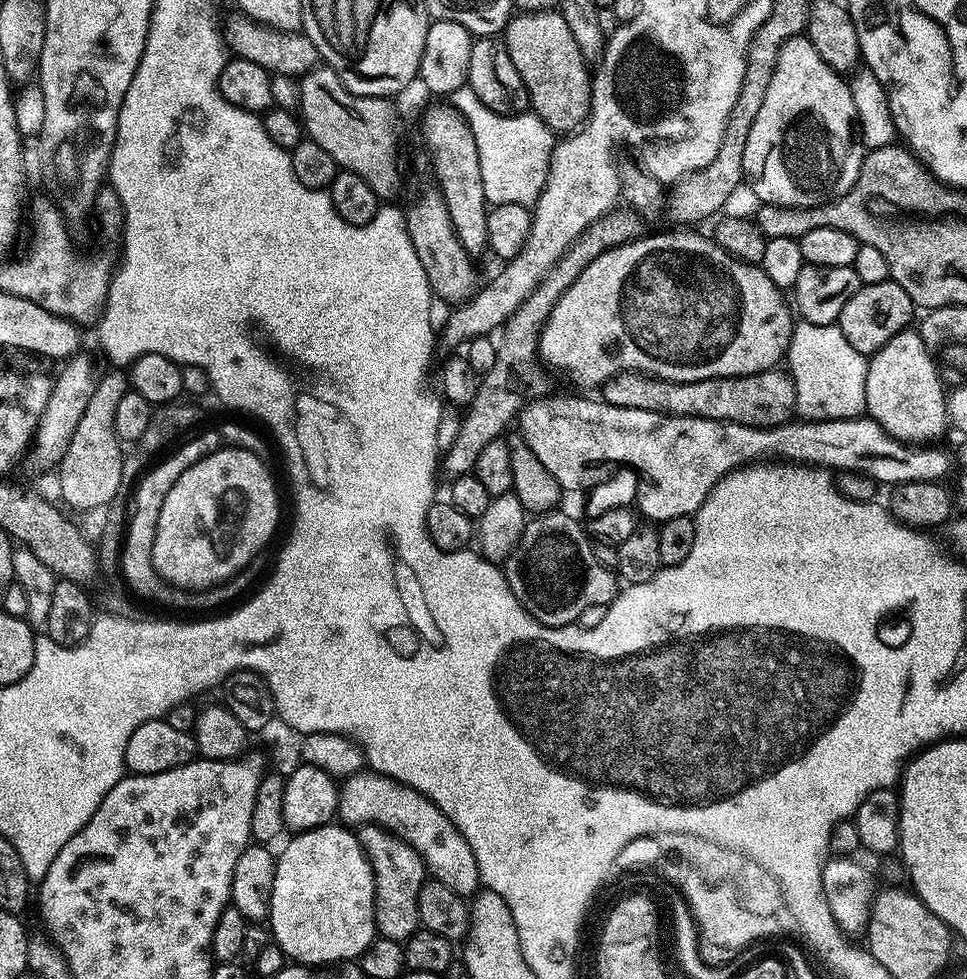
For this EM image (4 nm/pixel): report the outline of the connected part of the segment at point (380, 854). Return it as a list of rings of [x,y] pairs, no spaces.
[[[361,824],[355,833],[374,874],[377,933],[385,940],[409,940],[422,928],[418,900],[426,883],[424,860],[401,836],[381,824]]]

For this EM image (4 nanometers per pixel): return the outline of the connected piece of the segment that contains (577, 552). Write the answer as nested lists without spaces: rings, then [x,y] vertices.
[[[561,510],[529,519],[521,540],[506,560],[502,571],[514,598],[539,624],[561,628],[579,621],[582,610],[609,605],[618,595],[613,569],[596,557],[596,549],[585,525]]]

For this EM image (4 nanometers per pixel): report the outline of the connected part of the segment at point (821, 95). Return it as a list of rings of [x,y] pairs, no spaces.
[[[801,34],[788,40],[778,56],[778,62],[774,66],[774,74],[770,80],[770,86],[766,90],[766,98],[762,100],[762,110],[758,110],[758,118],[754,118],[754,126],[750,126],[750,134],[746,138],[746,154],[744,155],[744,175],[747,183],[752,183],[752,192],[757,196],[760,204],[777,204],[786,208],[818,208],[825,204],[831,204],[834,200],[842,199],[848,191],[858,182],[860,167],[864,164],[866,145],[861,139],[860,130],[856,123],[856,111],[854,110],[854,98],[852,89],[841,73],[836,72],[826,62],[822,62],[822,54],[814,50],[807,35]]]

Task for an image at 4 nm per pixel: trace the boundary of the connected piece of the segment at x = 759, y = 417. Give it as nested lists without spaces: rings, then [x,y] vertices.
[[[769,370],[749,376],[723,376],[698,382],[674,382],[638,372],[621,372],[604,383],[602,399],[610,406],[630,410],[725,420],[751,428],[776,428],[793,419],[796,412],[796,383],[784,370]]]

